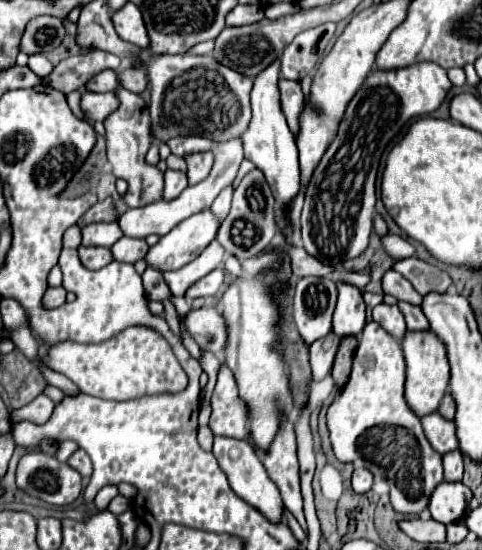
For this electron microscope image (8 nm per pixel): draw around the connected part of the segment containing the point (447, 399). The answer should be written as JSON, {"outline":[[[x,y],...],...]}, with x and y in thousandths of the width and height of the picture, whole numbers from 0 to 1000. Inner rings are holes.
{"outline":[[[925,713],[925,720],[921,720],[921,727],[917,727],[909,749],[913,749],[917,756],[925,756],[925,760],[942,760],[942,745],[946,745],[946,738],[942,738],[942,724],[938,724],[934,713]]]}

